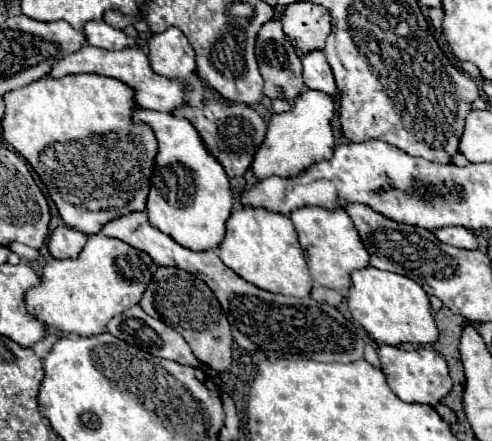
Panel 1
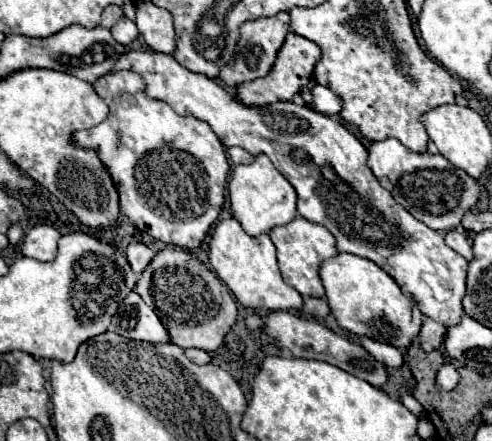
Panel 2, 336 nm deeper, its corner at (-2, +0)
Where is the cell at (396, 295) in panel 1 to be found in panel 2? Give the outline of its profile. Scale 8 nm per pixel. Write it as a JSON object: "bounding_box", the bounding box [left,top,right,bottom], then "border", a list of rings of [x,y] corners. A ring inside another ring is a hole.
{"bounding_box":[320,254,422,348],"border":[[[338,254],[322,262],[320,278],[340,328],[356,336],[368,336],[372,340],[392,344],[396,348],[410,346],[410,342],[418,336],[422,314],[416,310],[412,300],[402,294],[396,280],[374,262],[354,254]]]}

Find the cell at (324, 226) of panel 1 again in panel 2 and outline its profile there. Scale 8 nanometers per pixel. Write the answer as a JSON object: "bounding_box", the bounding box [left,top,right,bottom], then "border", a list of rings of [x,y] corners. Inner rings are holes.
{"bounding_box":[270,216,338,298],"border":[[[296,216],[290,224],[276,226],[270,230],[270,240],[278,250],[278,264],[286,284],[296,288],[304,298],[324,298],[324,286],[320,282],[320,264],[332,256],[338,256],[336,238],[320,224],[312,224],[302,216]]]}

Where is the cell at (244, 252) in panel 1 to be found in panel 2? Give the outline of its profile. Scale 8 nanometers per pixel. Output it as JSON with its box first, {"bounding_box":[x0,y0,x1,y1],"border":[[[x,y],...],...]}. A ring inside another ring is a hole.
{"bounding_box":[210,218,302,310],"border":[[[236,218],[220,220],[210,240],[210,268],[250,310],[300,310],[302,296],[288,286],[276,262],[276,246],[268,234],[248,236]]]}

